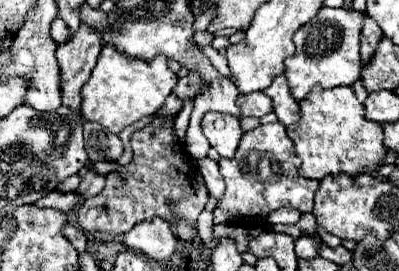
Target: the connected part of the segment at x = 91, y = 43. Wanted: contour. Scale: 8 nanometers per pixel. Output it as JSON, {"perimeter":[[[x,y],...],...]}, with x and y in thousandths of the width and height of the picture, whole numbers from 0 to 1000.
{"perimeter":[[[206,89],[190,133],[140,177],[140,214],[150,244],[150,332],[155,391],[175,406],[201,406],[206,317],[221,303],[231,251],[241,244],[246,199],[256,185],[251,133],[236,103]]]}

